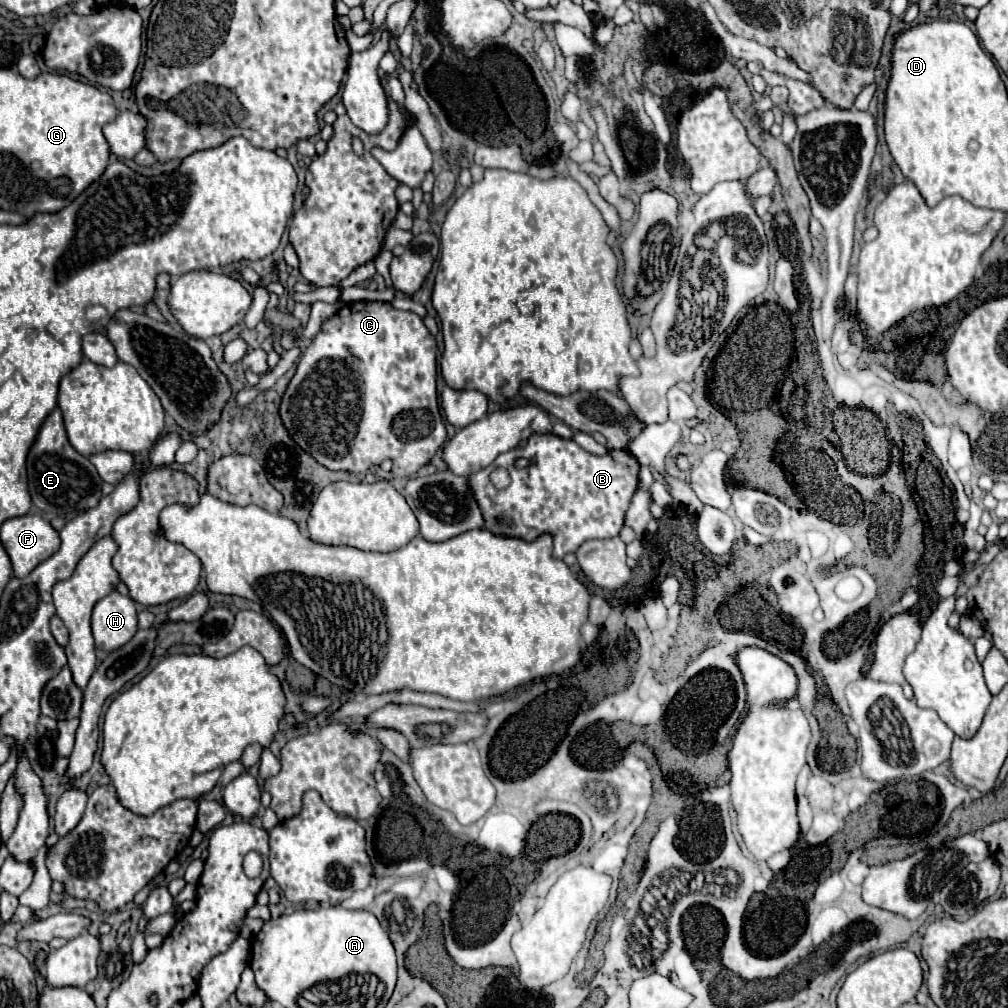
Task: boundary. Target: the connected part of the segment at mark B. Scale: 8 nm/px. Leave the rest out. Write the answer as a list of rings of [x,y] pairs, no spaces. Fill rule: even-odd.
[[[533,434],[529,436],[529,442],[525,448],[513,448],[497,456],[491,466],[471,474],[469,480],[473,480],[473,490],[477,492],[477,502],[481,504],[487,530],[495,534],[525,538],[525,540],[535,540],[539,534],[549,532],[553,534],[553,544],[555,544],[553,556],[563,558],[567,552],[575,552],[585,540],[611,538],[619,534],[625,522],[625,512],[629,508],[629,502],[639,486],[639,462],[629,450],[609,450],[605,456],[595,456],[583,450],[573,440],[565,440],[555,434]],[[515,456],[533,460],[533,464],[523,470],[517,470],[513,468]],[[497,466],[505,468],[511,476],[511,484],[503,490],[497,490],[489,478],[493,468]]]

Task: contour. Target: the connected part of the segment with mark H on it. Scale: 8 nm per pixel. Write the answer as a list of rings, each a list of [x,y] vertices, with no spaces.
[[[115,590],[95,604],[91,624],[95,646],[105,652],[117,650],[125,646],[139,630],[135,602]]]

